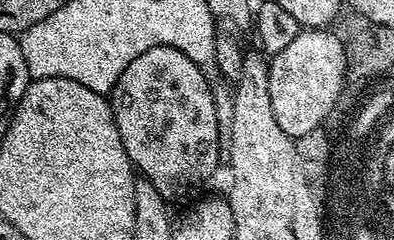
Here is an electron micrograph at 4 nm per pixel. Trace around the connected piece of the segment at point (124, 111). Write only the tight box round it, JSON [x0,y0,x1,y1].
[110,45,220,201]

